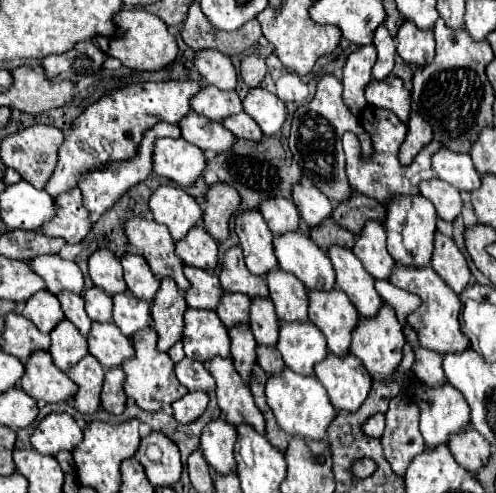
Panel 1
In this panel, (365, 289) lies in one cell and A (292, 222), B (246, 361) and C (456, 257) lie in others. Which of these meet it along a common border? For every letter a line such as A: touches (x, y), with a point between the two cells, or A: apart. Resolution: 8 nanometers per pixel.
A: apart
B: apart
C: apart

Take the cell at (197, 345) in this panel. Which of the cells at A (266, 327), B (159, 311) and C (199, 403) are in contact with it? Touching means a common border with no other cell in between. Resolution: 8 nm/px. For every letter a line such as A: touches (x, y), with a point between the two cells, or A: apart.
A: apart
B: touches (184, 324)
C: apart

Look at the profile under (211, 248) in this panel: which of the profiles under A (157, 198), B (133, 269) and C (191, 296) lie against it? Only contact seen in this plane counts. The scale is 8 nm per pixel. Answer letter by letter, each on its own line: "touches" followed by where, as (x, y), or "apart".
A: touches (188, 231)
B: apart
C: touches (199, 268)

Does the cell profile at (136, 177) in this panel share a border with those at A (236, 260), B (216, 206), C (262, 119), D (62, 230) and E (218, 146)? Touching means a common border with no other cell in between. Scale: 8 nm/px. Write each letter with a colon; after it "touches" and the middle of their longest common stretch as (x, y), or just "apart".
A: apart
B: apart
C: apart
D: touches (82, 200)
E: touches (180, 130)

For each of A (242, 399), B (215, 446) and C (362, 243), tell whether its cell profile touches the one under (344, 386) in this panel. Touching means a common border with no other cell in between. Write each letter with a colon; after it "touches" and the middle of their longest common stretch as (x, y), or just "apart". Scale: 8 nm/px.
A: apart
B: apart
C: apart

